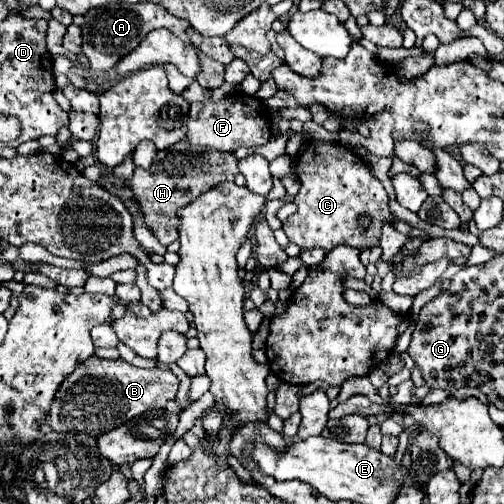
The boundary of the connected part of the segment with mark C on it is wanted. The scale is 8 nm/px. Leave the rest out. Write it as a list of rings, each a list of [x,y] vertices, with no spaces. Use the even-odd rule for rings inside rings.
[[[307,141],[305,151],[295,165],[295,173],[301,181],[301,189],[293,199],[297,213],[283,221],[283,231],[287,233],[289,241],[301,249],[321,247],[323,251],[331,251],[337,245],[367,249],[379,239],[381,223],[395,221],[381,181],[371,175],[365,159],[341,143]],[[363,215],[371,219],[369,227],[361,225]]]

